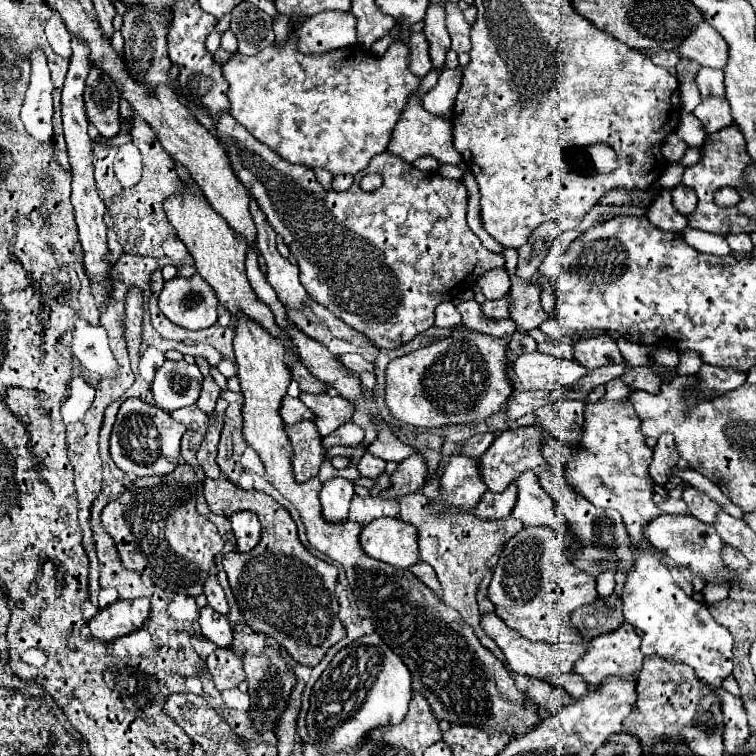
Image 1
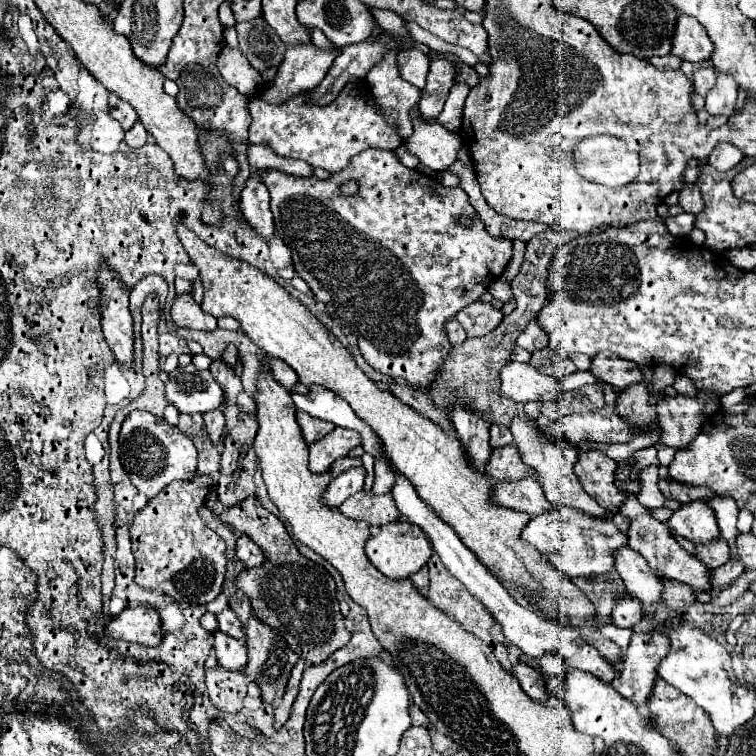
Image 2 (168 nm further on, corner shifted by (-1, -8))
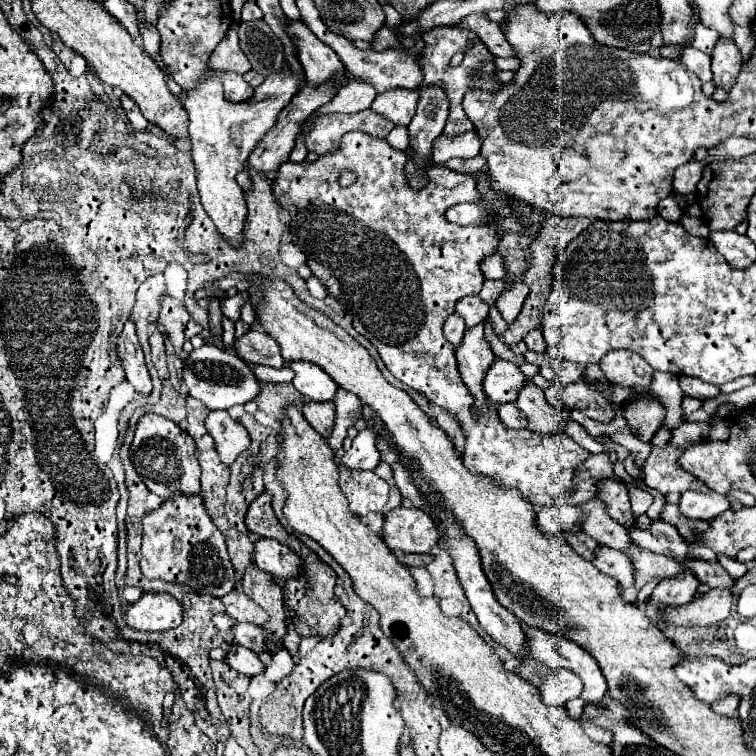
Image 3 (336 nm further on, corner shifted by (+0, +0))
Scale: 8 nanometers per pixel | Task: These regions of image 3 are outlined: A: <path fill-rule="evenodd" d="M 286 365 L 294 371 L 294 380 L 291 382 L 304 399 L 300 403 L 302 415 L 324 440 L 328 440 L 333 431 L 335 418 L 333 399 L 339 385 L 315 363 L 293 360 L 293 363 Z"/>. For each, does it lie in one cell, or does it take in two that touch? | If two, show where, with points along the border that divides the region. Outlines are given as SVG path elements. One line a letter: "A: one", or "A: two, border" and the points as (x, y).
A: two, border (304, 401), (318, 401), (332, 401)

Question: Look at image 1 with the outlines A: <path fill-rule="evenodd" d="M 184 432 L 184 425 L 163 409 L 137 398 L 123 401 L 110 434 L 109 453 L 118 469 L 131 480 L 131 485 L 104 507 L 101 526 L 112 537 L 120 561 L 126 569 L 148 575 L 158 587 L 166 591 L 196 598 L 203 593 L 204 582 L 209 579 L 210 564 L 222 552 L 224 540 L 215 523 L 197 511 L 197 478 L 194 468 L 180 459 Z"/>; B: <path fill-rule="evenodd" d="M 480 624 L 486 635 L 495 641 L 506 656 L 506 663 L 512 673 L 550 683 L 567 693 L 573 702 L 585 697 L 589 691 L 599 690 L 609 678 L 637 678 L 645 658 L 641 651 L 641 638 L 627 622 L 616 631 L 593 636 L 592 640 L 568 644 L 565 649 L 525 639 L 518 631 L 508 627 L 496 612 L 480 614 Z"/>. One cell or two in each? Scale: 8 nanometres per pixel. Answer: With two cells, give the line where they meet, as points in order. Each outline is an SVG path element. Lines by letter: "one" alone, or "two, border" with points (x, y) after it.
A: two, border (180, 459), (173, 469), (165, 474), (139, 476), (131, 480)
B: two, border (587, 641), (586, 648), (572, 666), (572, 671), (589, 690)

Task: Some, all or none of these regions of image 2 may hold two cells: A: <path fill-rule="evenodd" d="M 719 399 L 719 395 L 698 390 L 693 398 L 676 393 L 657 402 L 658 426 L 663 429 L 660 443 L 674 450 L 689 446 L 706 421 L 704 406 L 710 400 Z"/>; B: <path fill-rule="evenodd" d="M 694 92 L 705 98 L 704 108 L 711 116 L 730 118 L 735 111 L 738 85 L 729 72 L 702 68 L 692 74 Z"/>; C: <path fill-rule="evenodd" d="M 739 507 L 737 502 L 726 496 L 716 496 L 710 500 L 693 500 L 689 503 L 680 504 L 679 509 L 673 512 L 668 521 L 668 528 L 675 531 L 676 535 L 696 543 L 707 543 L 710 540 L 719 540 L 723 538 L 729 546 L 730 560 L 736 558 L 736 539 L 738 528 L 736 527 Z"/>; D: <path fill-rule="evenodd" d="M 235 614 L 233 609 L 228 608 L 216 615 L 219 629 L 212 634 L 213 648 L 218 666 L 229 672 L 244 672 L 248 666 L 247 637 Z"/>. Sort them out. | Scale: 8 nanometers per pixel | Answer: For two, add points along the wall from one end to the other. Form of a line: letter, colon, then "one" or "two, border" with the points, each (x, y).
A: one
B: two, border (715, 70), (715, 81), (705, 98)
C: two, border (706, 500), (706, 503), (714, 512), (720, 537)
D: two, border (218, 630), (231, 636), (244, 643)

